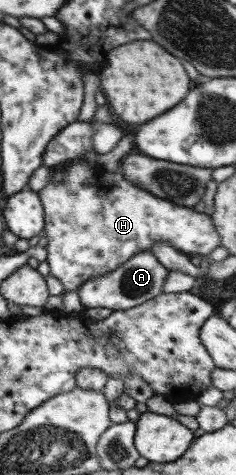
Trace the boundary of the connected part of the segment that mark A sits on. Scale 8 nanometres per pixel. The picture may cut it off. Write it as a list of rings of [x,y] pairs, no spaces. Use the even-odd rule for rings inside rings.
[[[150,250],[135,253],[125,262],[112,273],[90,279],[76,290],[84,309],[106,307],[112,312],[126,310],[160,295],[167,270],[160,265]]]

